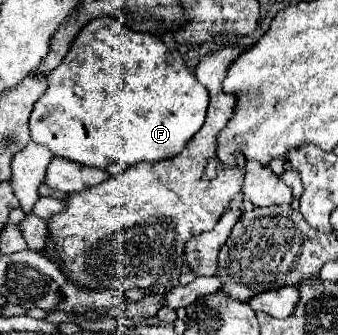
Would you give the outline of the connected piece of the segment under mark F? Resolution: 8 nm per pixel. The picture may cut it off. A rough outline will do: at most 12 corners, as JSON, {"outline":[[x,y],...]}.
{"outline":[[94,18],[30,134],[106,171],[162,162],[208,90],[148,32]]}

